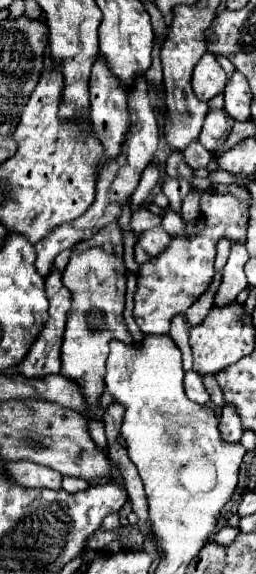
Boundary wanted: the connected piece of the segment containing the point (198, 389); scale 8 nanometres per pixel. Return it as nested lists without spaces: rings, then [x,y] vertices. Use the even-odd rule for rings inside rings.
[[[187,372],[185,374],[185,392],[193,402],[209,404],[209,394],[207,394],[207,390],[205,390],[197,372]]]

